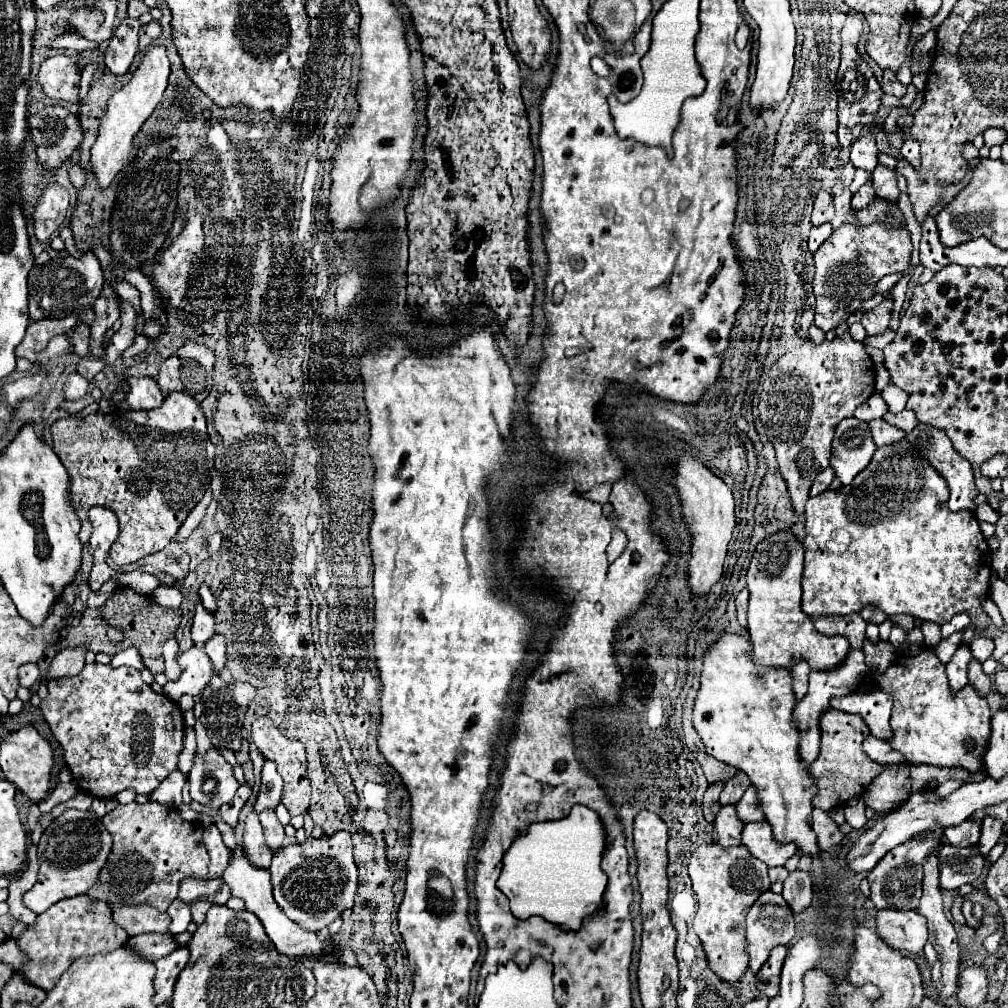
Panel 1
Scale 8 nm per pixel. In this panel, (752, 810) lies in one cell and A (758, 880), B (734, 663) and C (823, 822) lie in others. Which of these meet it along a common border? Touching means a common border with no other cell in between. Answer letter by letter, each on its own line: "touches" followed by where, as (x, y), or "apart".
A: apart
B: touches (759, 801)
C: apart

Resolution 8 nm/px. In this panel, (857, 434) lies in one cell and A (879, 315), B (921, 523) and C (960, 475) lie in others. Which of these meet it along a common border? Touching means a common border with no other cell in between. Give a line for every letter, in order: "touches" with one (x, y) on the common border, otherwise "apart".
A: apart
B: touches (863, 469)
C: apart

